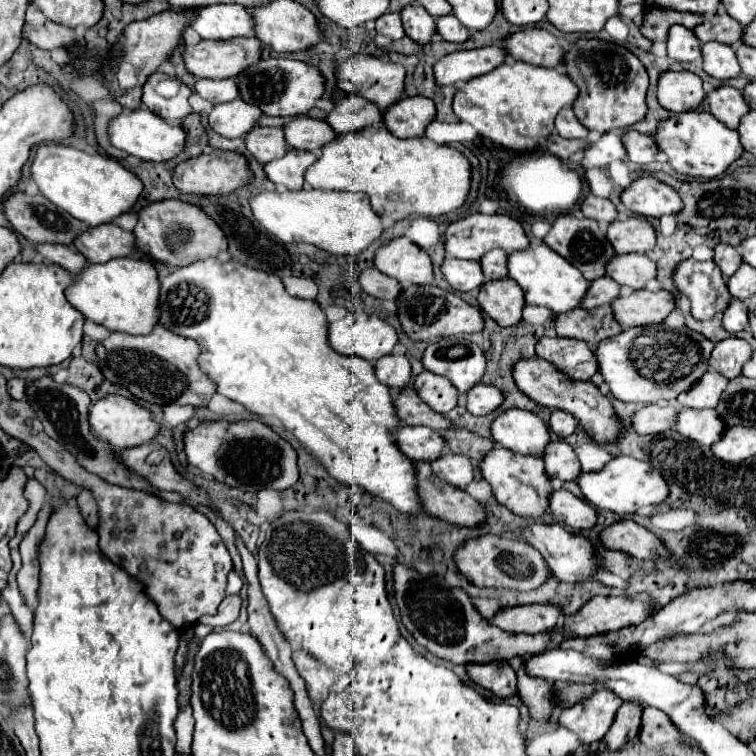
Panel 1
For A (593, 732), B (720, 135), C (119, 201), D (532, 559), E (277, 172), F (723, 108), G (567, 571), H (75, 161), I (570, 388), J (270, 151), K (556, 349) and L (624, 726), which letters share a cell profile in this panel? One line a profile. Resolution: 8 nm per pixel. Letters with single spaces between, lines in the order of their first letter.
A
B
C H
D
E
F
G
I
J
K
L

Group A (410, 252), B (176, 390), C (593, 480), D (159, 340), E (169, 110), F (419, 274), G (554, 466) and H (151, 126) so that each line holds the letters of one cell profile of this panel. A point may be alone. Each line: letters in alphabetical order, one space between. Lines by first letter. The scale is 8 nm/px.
A F
B D
C
E
G
H

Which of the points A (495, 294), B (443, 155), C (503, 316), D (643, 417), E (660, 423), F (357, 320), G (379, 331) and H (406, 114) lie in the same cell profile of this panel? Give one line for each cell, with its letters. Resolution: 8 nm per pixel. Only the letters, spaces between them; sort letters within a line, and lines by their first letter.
A C
B
D E
F G
H

